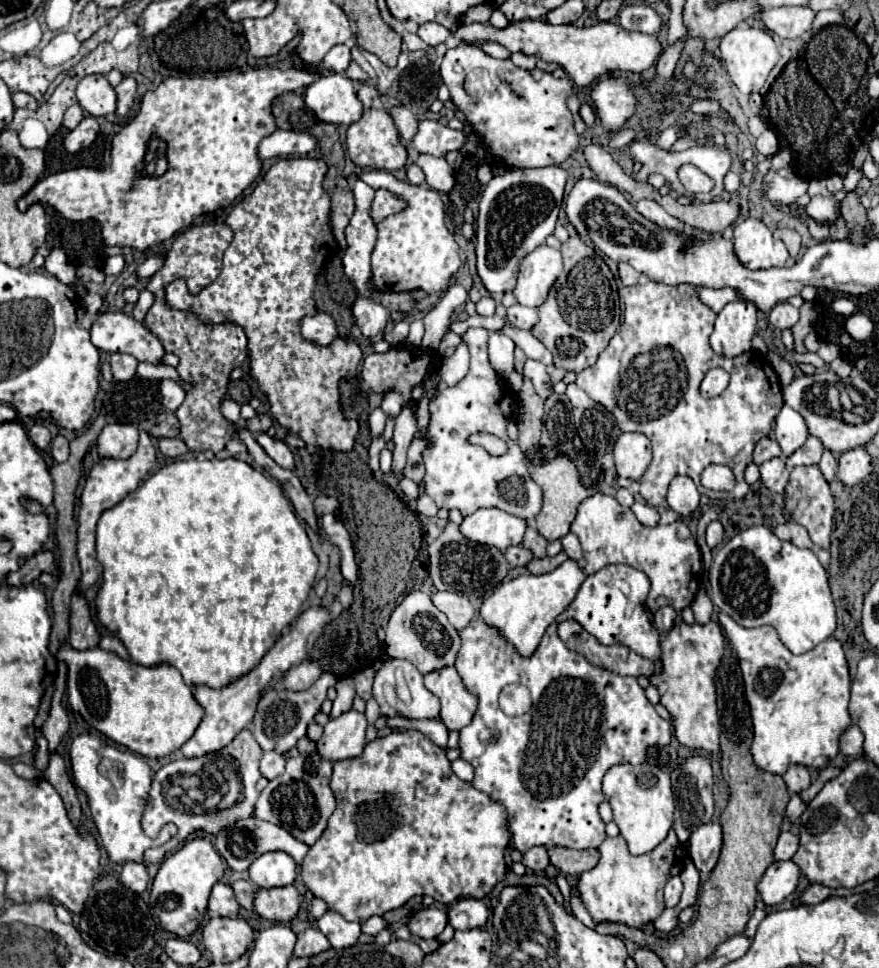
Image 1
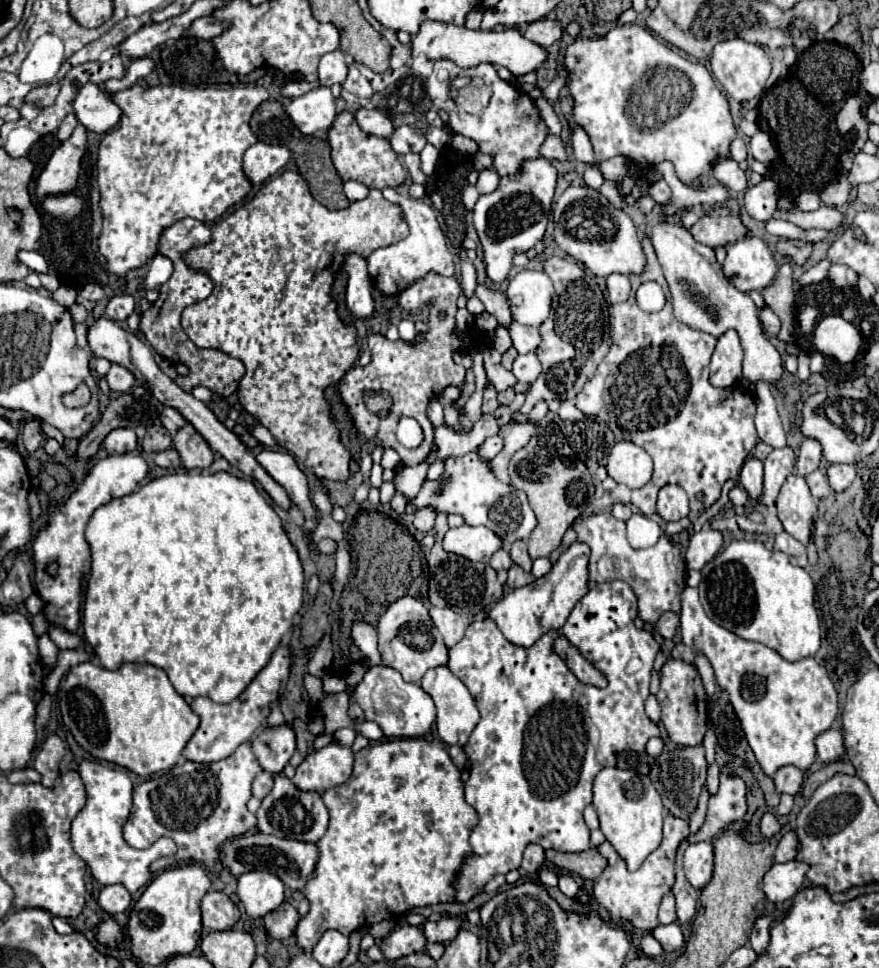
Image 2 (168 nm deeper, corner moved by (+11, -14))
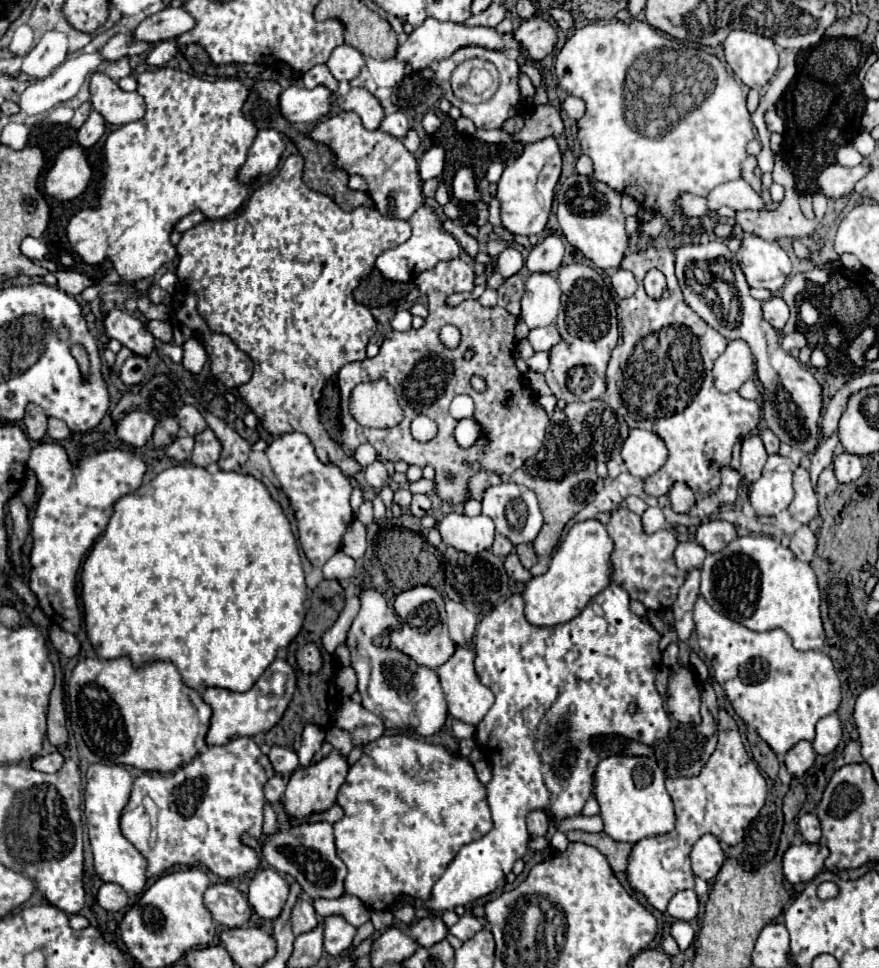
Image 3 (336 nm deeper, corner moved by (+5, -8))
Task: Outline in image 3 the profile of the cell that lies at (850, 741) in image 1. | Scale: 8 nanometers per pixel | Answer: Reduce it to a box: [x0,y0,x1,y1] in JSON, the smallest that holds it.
[812,712,842,756]

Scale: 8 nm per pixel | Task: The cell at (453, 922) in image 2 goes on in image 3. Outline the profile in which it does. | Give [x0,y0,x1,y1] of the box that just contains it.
[410,918,448,948]

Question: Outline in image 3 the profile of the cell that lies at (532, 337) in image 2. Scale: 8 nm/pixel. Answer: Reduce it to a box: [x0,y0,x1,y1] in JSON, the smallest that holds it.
[528,324,560,352]

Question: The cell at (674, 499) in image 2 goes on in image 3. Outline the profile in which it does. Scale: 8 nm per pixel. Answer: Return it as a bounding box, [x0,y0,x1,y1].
[668,484,694,512]

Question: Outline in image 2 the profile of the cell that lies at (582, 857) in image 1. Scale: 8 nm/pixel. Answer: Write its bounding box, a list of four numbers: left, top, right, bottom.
[546,848,606,880]

